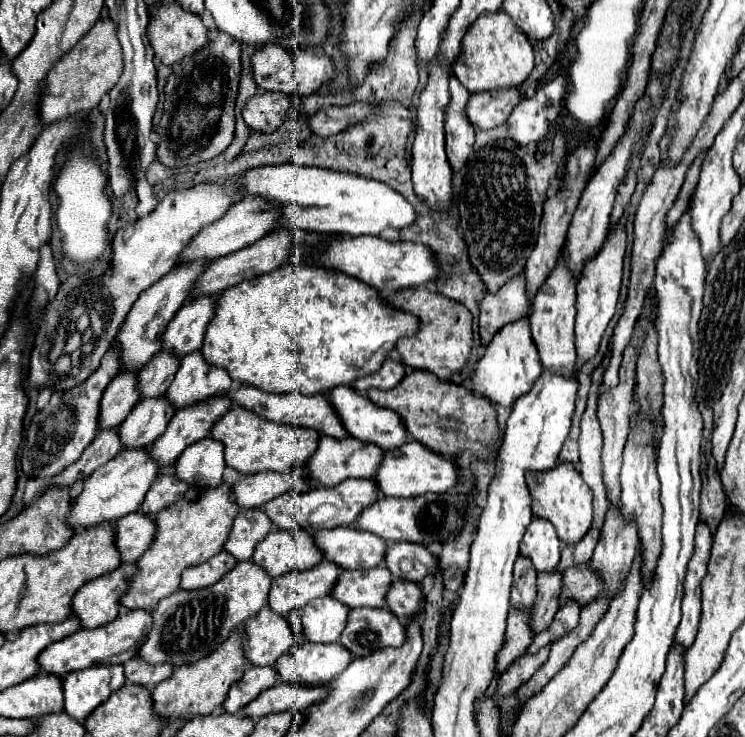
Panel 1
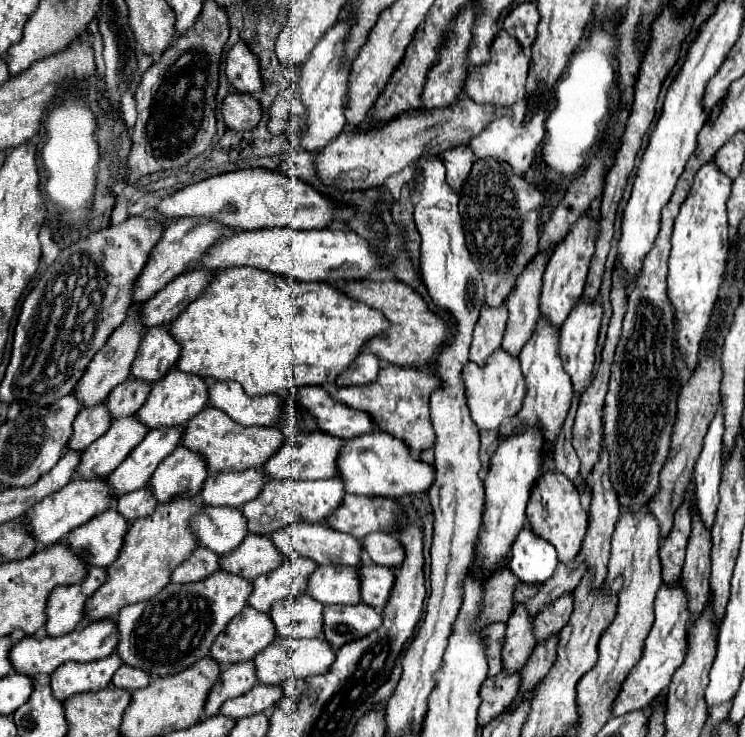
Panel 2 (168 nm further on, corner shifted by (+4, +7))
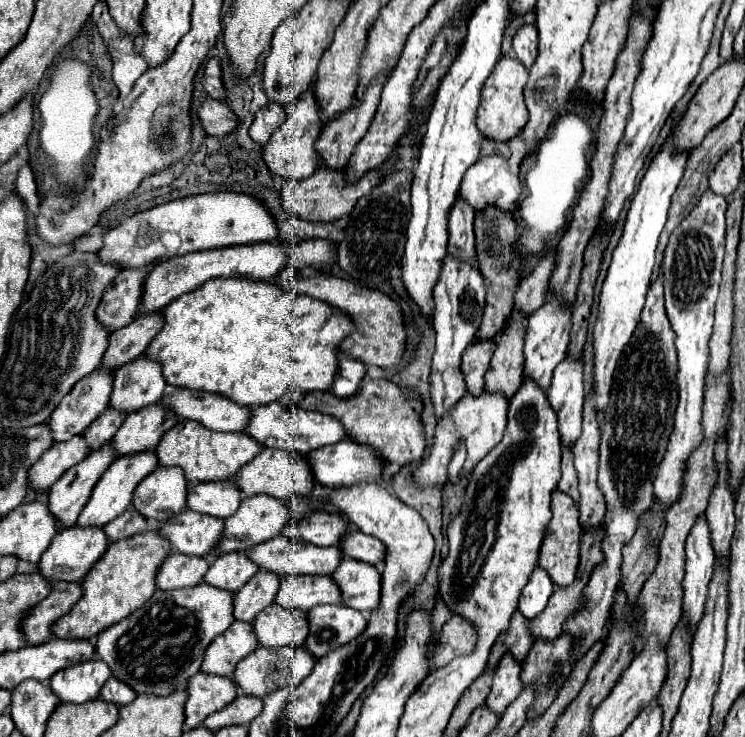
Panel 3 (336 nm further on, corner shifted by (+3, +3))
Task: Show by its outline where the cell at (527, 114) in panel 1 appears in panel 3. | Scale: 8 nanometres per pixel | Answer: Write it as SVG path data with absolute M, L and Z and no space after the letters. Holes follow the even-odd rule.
M489 156L475 162L459 188L459 198L475 212L495 206L501 212L511 212L521 194L521 180L509 172L509 164L501 156Z

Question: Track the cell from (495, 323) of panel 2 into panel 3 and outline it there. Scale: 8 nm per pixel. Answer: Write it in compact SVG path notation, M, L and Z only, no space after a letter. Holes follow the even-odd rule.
M493 340L473 342L465 350L465 356L461 360L461 370L463 370L463 376L465 376L465 384L467 384L467 394L481 396L483 384L485 384L483 376L489 368L489 360L493 356L493 350L495 350Z

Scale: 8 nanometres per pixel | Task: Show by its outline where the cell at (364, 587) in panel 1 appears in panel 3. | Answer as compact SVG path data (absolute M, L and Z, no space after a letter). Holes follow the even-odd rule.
M283 576L275 602L307 612L317 604L341 604L341 590L331 576Z

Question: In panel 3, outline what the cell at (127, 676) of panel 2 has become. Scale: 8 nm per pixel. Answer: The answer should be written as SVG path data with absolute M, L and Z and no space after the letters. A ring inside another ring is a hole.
M113 676L103 684L103 688L101 688L101 692L99 692L99 698L101 698L101 700L113 702L113 704L117 704L117 706L125 706L125 704L133 702L135 696L137 696L137 694L135 694L127 684L123 684L121 680L117 680L117 678L113 678Z

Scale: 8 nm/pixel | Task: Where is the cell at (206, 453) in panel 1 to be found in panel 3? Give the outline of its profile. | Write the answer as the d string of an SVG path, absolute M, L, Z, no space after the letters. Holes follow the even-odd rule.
M157 468L133 492L133 508L147 520L163 522L169 512L185 510L187 480L181 468Z

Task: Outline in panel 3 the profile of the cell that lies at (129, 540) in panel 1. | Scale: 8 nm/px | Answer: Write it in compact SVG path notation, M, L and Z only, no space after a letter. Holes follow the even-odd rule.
M79 526L65 528L57 532L57 536L53 536L53 544L49 544L37 568L49 582L59 582L59 580L79 582L81 576L85 576L89 568L105 554L105 550L107 550L107 540L101 528L79 528Z

